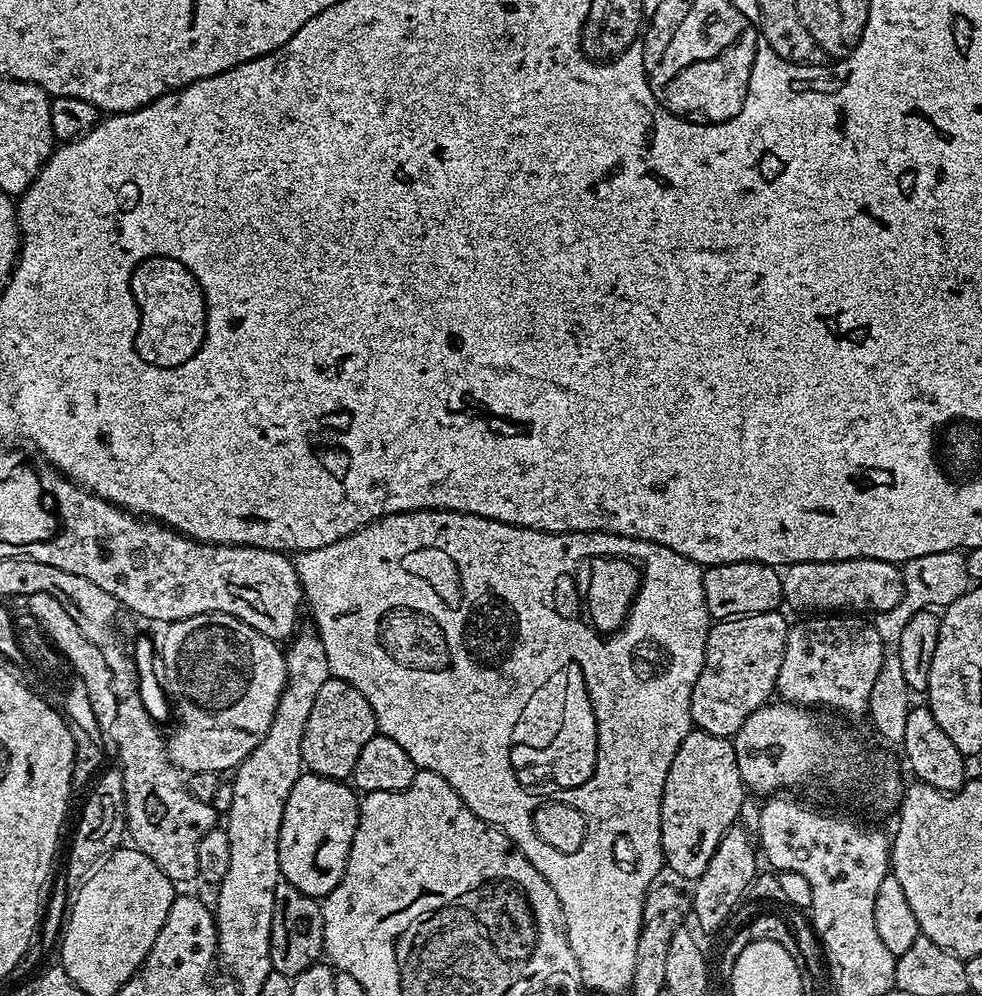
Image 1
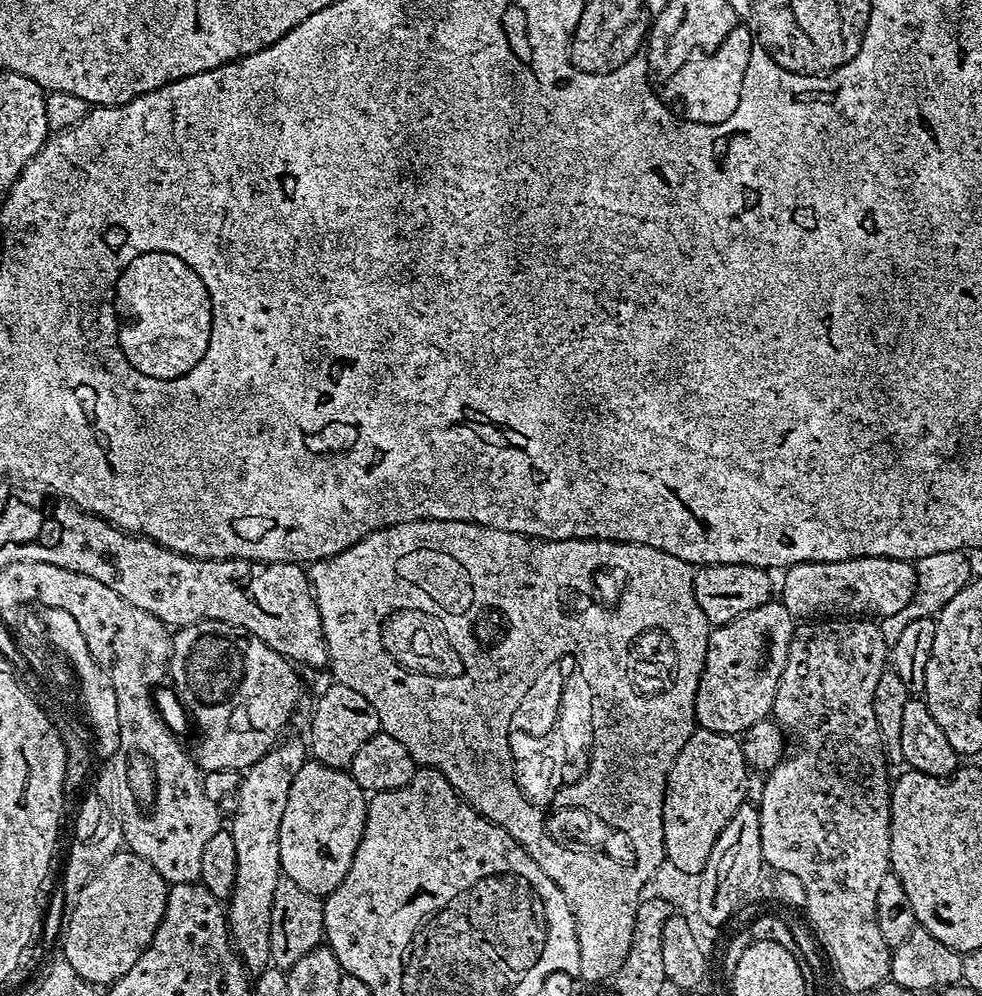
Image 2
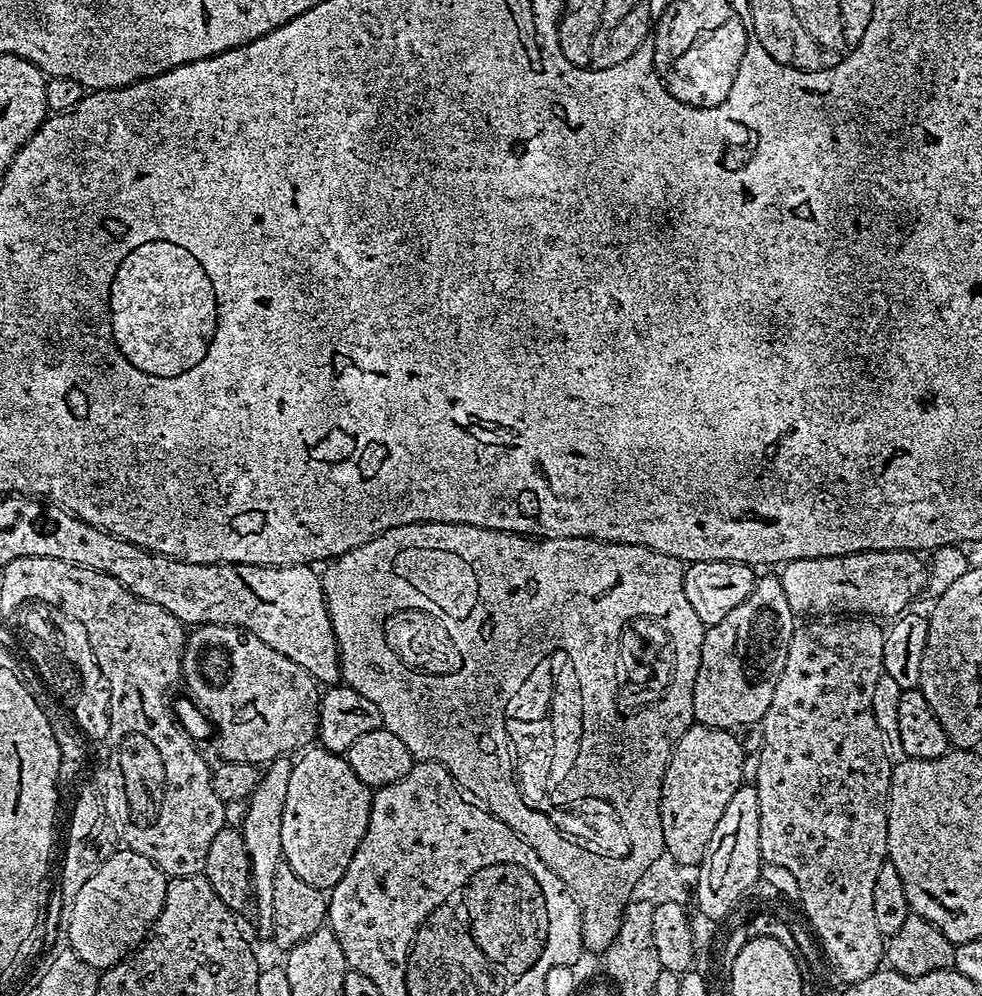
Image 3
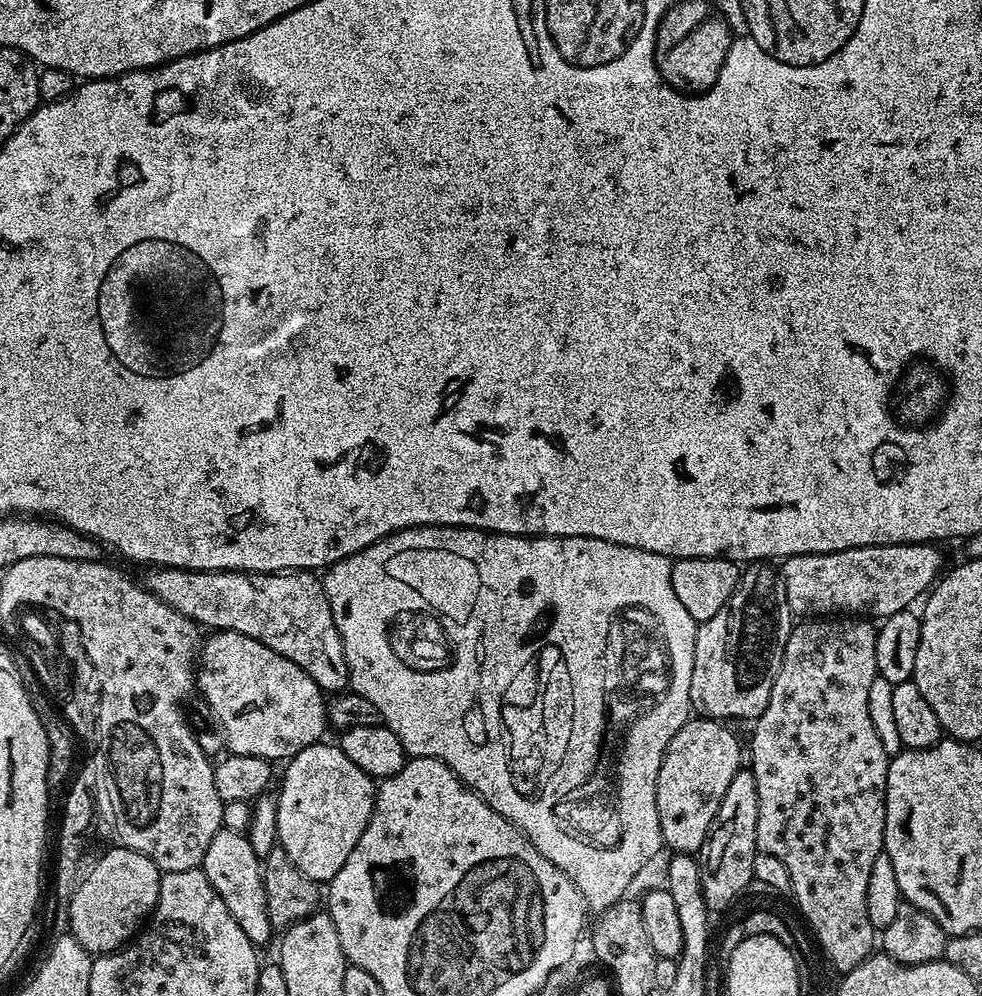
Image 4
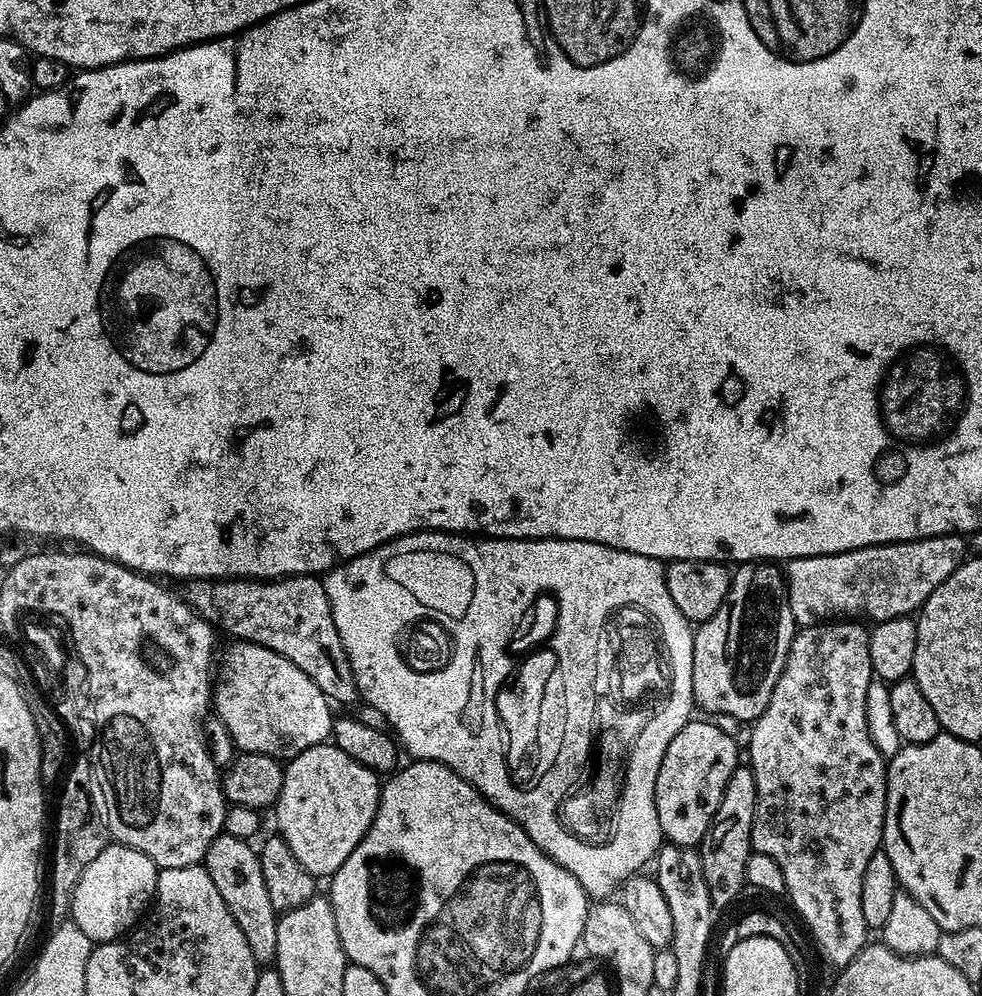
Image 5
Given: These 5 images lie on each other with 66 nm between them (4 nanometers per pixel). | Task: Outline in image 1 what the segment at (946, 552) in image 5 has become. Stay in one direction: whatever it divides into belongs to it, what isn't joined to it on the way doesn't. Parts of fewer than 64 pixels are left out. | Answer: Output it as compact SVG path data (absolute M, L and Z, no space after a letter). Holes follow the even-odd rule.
M807 560L788 564L783 569L784 600L796 608L816 608L817 613L832 614L837 610L851 610L856 614L875 614L896 606L904 593L903 571L890 560Z

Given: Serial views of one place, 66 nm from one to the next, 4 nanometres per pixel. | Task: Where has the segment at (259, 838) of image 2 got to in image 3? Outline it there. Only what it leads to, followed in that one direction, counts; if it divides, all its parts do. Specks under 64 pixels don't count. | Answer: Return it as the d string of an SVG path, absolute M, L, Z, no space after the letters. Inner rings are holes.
M279 756L261 771L254 794L247 799L246 818L240 828L250 854L254 909L264 930L271 929L274 906L274 870L282 860L282 806L286 804L286 789L290 786L290 770L293 761L288 756Z

